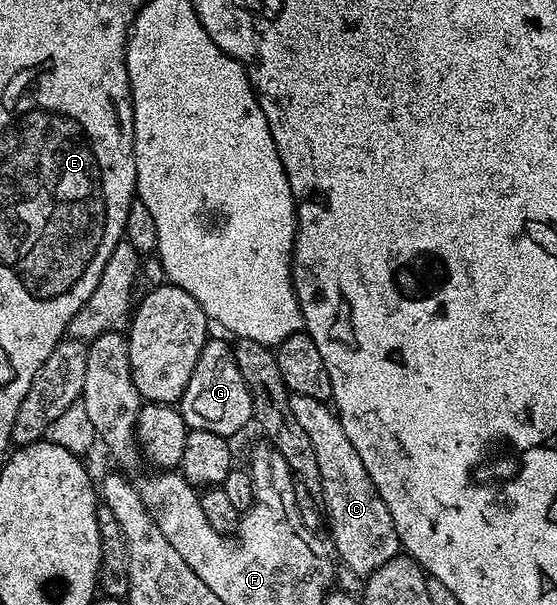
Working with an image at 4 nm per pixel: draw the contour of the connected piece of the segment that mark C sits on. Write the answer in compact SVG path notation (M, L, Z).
M290 393L290 412L294 412L306 436L310 436L314 456L318 458L318 476L322 484L319 497L324 501L322 506L326 511L326 526L328 522L332 529L330 542L335 557L339 561L341 558L354 573L369 576L401 553L400 537L394 528L394 520L390 520L390 512L382 496L378 496L366 472L366 464L362 464L358 452L354 452L354 444L350 444L346 432L342 432L335 409L327 401Z

